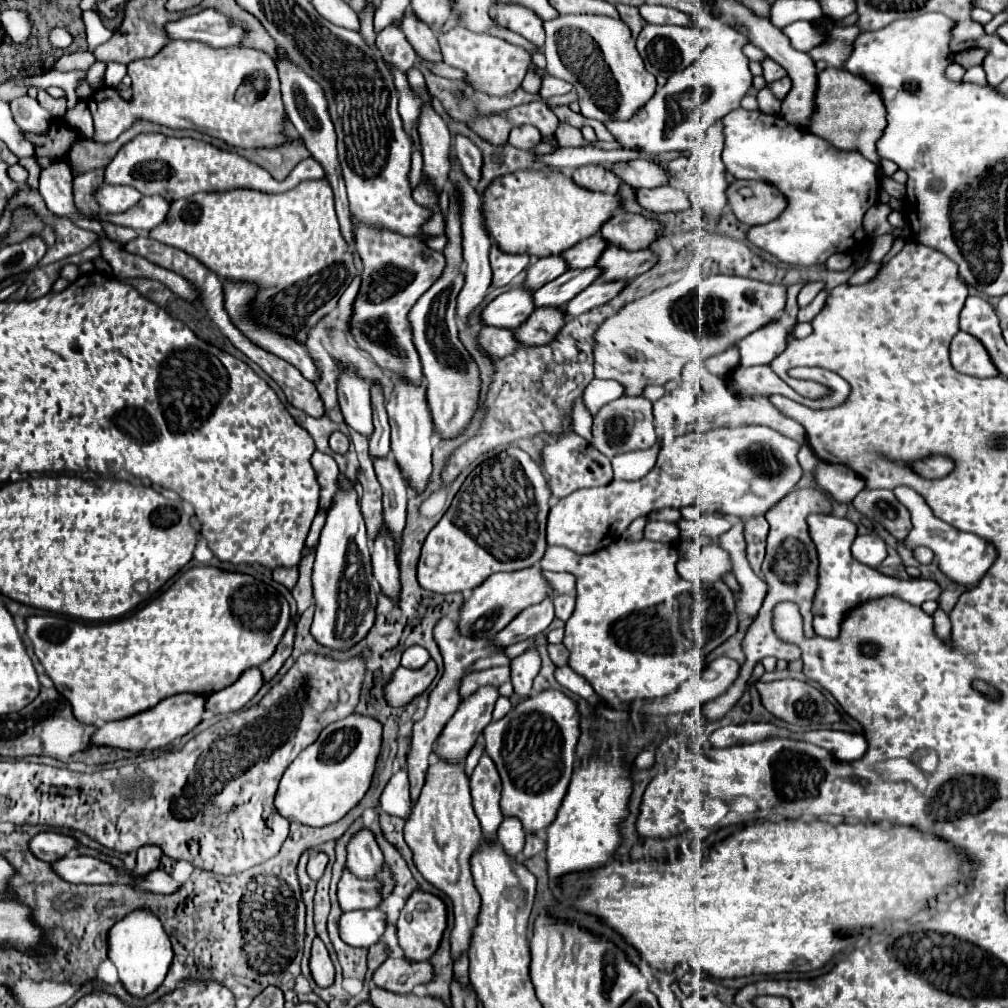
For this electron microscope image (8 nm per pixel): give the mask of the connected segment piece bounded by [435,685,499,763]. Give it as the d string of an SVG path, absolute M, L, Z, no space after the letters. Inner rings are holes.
M483 685L483 689L463 699L455 711L455 717L451 717L439 735L435 753L451 763L463 761L469 749L475 745L477 737L491 723L491 713L497 697L499 689L495 685Z

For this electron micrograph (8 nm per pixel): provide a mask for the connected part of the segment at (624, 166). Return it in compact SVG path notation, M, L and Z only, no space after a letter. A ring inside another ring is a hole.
M633 159L625 163L613 163L611 165L613 173L619 173L619 179L635 189L639 187L659 187L667 185L669 175L653 161L647 159Z

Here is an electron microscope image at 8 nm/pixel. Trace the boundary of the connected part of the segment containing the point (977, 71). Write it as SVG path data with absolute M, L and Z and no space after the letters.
M975 65L975 67L967 69L965 75L963 75L963 81L967 81L967 83L977 83L977 85L985 85L987 79L985 79L983 67L981 67L981 65Z

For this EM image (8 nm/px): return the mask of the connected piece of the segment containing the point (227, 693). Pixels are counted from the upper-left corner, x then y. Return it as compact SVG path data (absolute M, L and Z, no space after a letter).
M247 669L239 681L229 685L227 689L221 689L219 693L213 693L207 697L207 709L213 713L229 713L245 707L263 687L263 675L261 669Z

